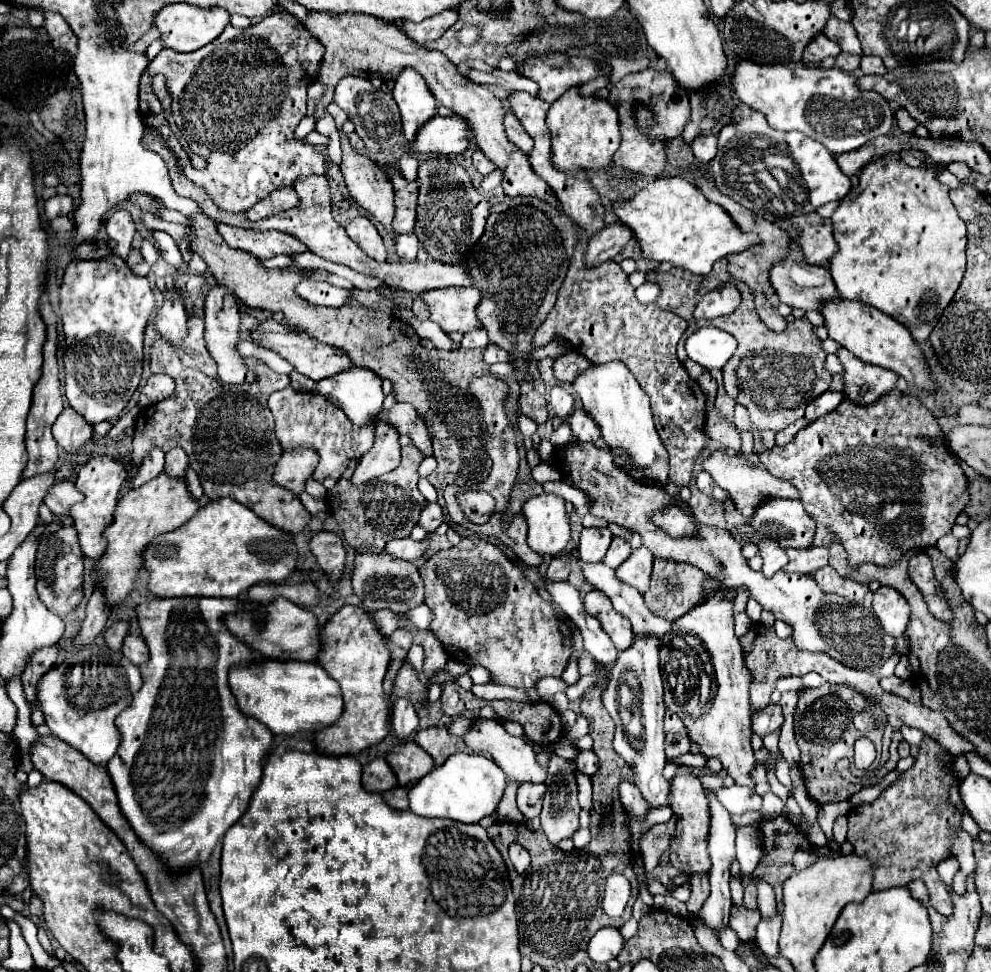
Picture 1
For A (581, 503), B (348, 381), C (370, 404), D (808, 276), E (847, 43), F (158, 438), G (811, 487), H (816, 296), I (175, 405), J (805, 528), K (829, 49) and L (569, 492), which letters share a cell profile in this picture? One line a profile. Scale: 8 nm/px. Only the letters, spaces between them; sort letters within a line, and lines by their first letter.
A L
B C
D H
E
F I
G
J
K

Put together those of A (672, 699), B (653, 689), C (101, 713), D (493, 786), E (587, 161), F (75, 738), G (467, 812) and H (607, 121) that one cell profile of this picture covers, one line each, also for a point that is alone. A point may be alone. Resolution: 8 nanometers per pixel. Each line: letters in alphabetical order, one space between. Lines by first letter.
A
B
C F
D G
E H

